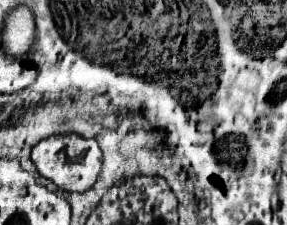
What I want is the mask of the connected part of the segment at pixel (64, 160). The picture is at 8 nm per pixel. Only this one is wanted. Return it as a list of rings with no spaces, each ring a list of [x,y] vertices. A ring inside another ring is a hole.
[[[78,134],[54,136],[54,184],[66,192],[86,192],[102,166],[102,150],[96,140],[86,140]]]

